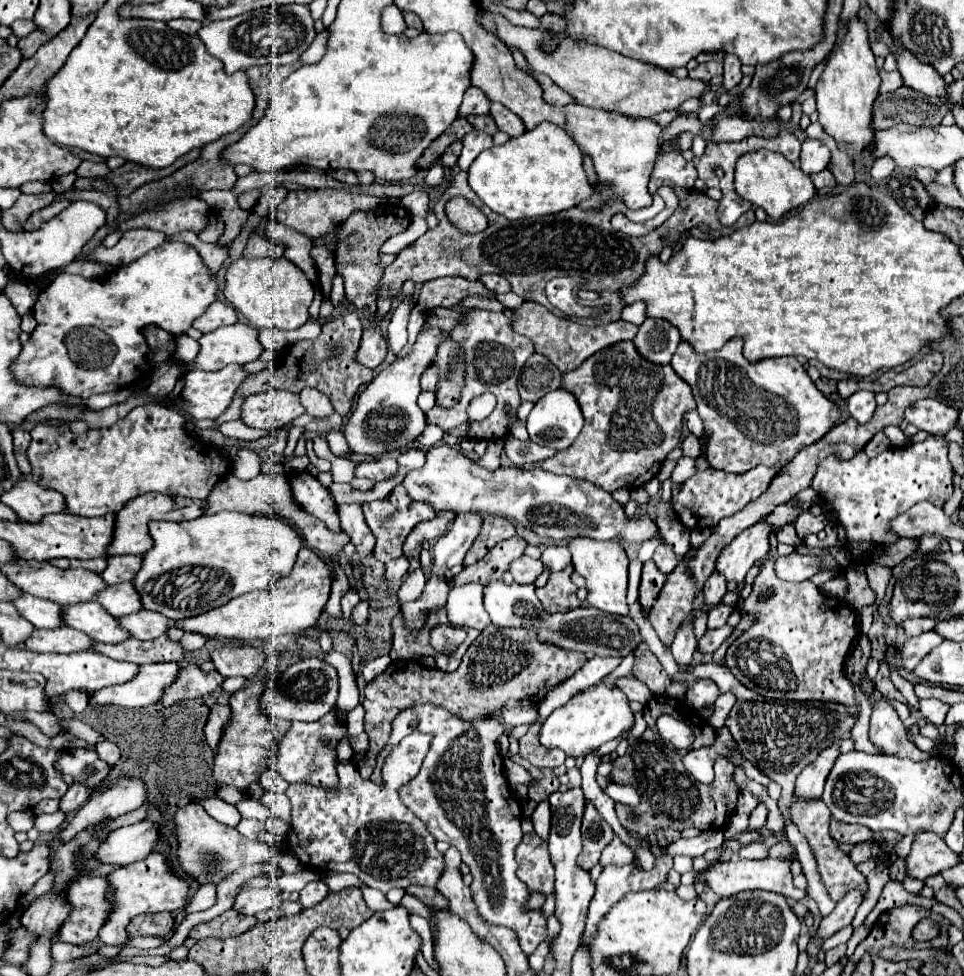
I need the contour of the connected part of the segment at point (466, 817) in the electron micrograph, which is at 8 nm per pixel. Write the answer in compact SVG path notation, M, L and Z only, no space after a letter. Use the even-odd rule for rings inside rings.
M418 704L418 706L402 710L392 722L392 734L390 734L386 746L376 756L376 768L370 776L370 780L374 784L382 784L380 768L382 768L384 758L404 736L408 736L412 732L414 724L418 724L416 728L420 732L430 734L432 740L430 740L430 750L422 762L418 776L400 788L400 800L426 824L428 832L434 836L434 840L444 840L462 854L462 862L470 866L470 872L474 876L470 890L472 890L472 898L476 902L480 916L494 926L506 926L506 928L514 930L522 952L526 956L530 956L538 948L538 944L542 942L542 938L546 934L546 920L544 920L540 910L524 912L528 892L526 892L526 886L522 886L522 882L516 876L516 860L514 860L514 850L522 842L522 830L520 830L522 808L520 808L518 798L512 794L512 790L506 782L504 760L496 748L498 736L504 734L504 726L500 722L500 716L462 720L462 718L450 714L448 710L438 708L436 704Z

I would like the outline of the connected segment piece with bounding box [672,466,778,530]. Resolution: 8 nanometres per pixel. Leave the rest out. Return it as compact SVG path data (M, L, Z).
M758 466L758 468L752 468L750 472L744 472L744 474L726 474L722 470L708 468L704 472L694 474L690 480L684 482L682 490L674 496L672 506L674 506L680 522L688 530L710 528L714 524L718 524L720 518L736 514L748 502L752 502L760 494L764 494L776 474L778 474L778 470L776 468L768 468L768 466Z

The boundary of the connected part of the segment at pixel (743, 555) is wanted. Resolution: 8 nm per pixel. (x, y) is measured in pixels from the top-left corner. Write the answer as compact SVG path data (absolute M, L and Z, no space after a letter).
M758 522L752 528L744 530L720 552L720 556L716 558L714 570L722 574L726 582L740 584L746 572L768 554L770 532L772 528L766 522Z

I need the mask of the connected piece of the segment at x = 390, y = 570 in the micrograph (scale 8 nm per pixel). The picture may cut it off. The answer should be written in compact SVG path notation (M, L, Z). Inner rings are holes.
M402 556L398 560L390 560L386 562L386 572L384 572L384 580L388 586L398 584L400 580L404 580L404 576L408 574L408 560Z

